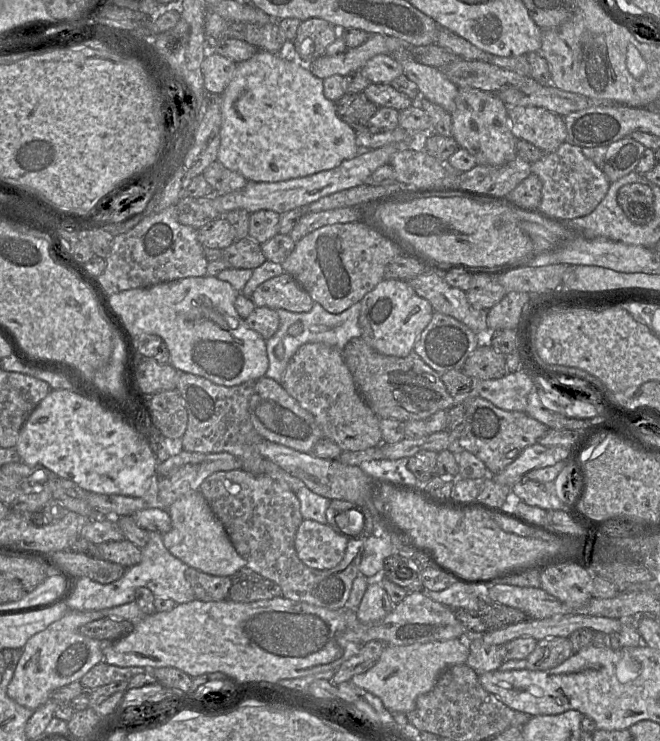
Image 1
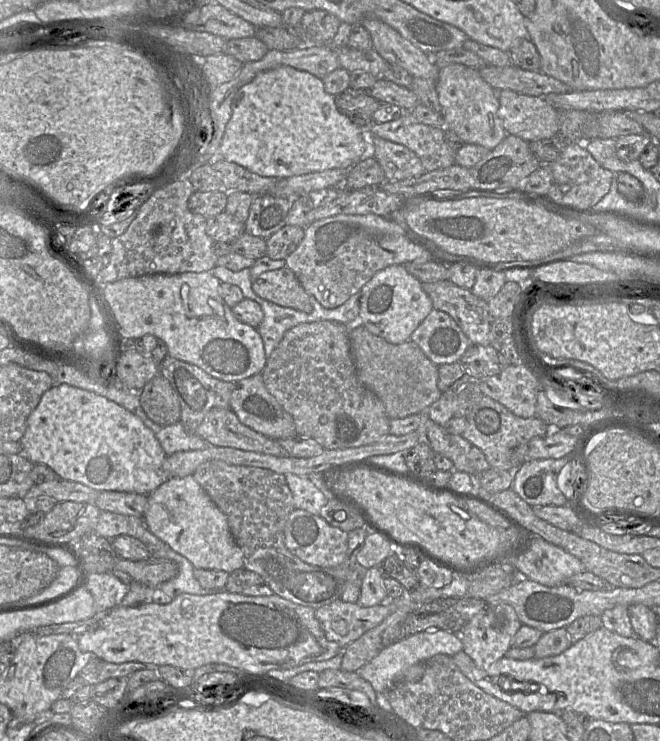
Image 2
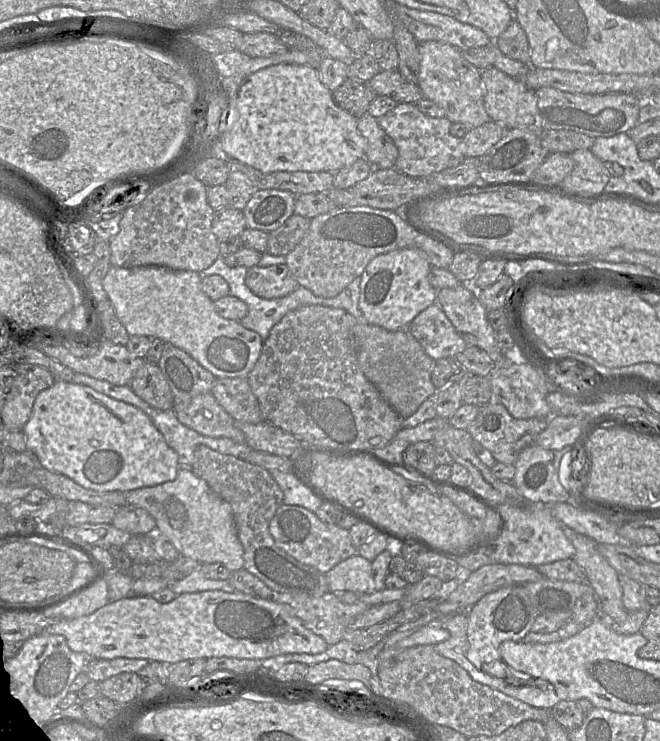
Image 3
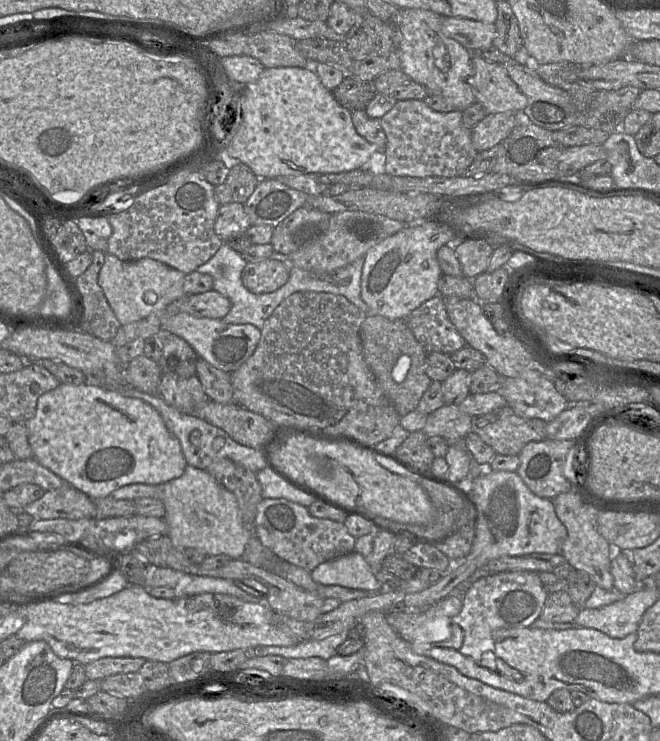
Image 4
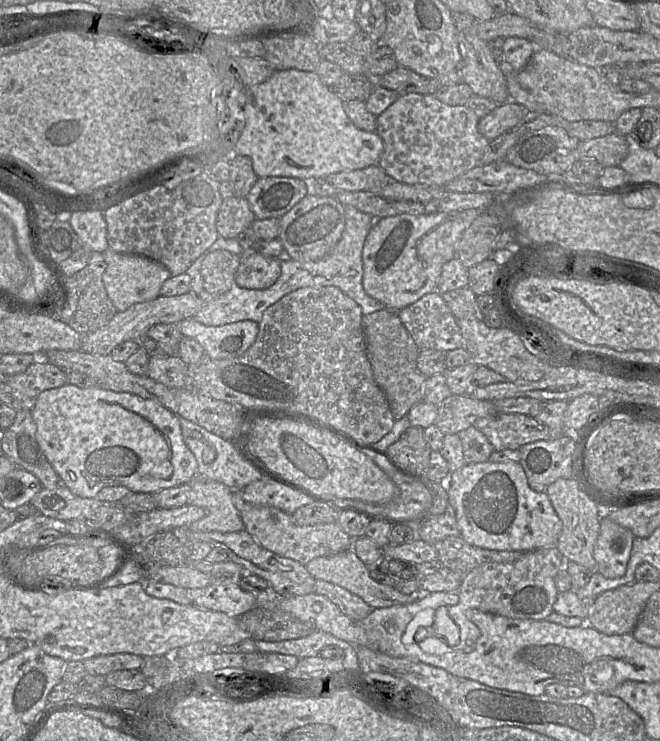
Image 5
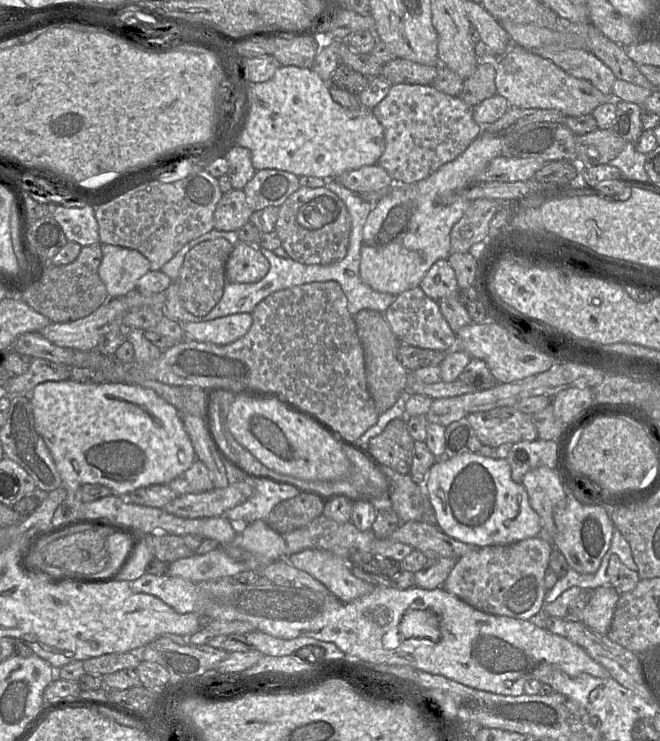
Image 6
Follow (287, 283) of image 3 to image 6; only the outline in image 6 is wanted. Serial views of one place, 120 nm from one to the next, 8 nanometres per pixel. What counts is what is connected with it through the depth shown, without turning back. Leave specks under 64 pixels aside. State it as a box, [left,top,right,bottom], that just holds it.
[226,241,269,283]

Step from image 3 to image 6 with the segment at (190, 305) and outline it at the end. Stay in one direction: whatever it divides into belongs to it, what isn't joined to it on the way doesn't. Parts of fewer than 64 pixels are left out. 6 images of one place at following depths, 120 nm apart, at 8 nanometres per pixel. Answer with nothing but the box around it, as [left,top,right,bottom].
[98,244,252,345]

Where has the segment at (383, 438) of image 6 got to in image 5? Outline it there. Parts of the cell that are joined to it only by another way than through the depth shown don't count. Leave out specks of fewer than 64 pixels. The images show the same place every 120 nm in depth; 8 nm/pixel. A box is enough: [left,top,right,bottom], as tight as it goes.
[386,426,432,475]

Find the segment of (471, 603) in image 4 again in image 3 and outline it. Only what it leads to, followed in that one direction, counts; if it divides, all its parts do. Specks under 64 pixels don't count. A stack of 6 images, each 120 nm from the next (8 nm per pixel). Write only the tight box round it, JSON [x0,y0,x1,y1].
[467,586,539,670]

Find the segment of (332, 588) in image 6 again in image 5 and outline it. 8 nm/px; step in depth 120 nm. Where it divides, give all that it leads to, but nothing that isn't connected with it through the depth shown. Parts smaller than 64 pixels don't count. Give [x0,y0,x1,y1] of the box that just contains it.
[305,550,430,609]

